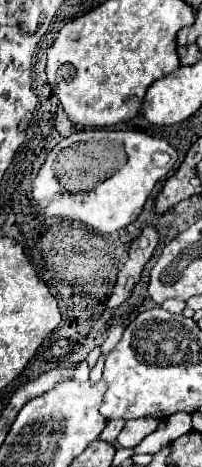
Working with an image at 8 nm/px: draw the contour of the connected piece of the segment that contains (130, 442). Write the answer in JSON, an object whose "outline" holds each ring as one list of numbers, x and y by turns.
{"outline":[[156,418,128,420,116,440,118,440,121,447,133,448,144,440,144,436,148,436,150,432,154,432,156,426,158,426,158,420]]}

